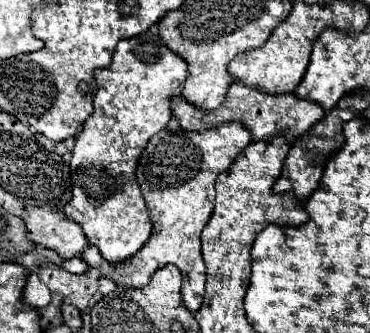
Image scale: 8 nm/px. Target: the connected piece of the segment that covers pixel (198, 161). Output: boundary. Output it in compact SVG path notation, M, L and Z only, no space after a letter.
M238 122L222 124L206 132L164 128L158 134L154 134L148 146L144 148L136 168L136 180L140 184L152 220L150 240L142 250L138 250L138 254L134 254L134 258L122 262L122 266L110 266L110 262L102 258L96 246L88 246L80 254L80 260L124 288L142 288L150 282L152 274L158 268L174 264L182 272L180 294L184 306L192 314L198 312L198 308L202 306L206 282L206 268L200 254L200 232L212 214L216 194L214 182L222 170L228 170L236 162L236 158L248 144L250 132Z

